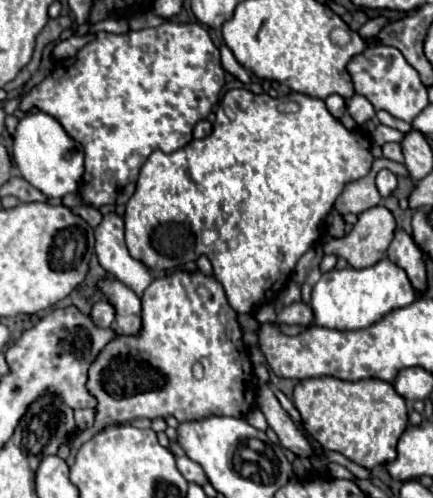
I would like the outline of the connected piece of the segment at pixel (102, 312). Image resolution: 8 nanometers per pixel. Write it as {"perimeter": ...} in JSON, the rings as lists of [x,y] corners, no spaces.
{"perimeter":[[[108,300],[96,302],[90,314],[92,314],[94,322],[96,322],[98,326],[104,326],[104,328],[112,326],[112,324],[114,324],[114,318],[116,318],[116,310],[114,310],[114,306],[112,306]]]}

